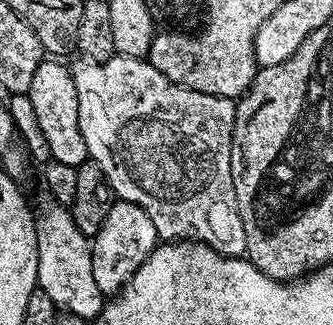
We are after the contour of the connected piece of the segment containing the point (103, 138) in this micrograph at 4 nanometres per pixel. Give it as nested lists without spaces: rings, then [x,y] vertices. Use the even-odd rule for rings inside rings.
[[[115,54],[104,63],[80,61],[77,67],[71,68],[74,77],[74,89],[78,89],[78,125],[82,129],[82,137],[86,137],[88,158],[101,167],[104,182],[117,200],[133,203],[142,209],[154,221],[157,236],[164,241],[195,241],[204,243],[215,249],[219,255],[243,256],[246,252],[246,229],[242,229],[242,217],[236,211],[236,198],[232,184],[232,133],[236,129],[236,103],[226,97],[198,93],[189,87],[170,81],[147,58],[135,59]]]

